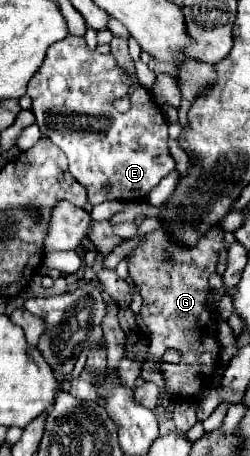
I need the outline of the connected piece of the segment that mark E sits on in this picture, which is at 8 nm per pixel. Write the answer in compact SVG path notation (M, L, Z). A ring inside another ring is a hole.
M69 34L65 40L51 44L41 68L29 80L27 94L33 100L33 112L37 116L41 132L67 154L69 172L87 188L87 196L93 206L105 200L127 202L135 198L147 198L151 188L155 188L161 178L165 178L177 168L177 162L169 152L169 124L161 108L153 102L153 98L143 86L129 92L129 78L117 66L113 56L87 50L85 38ZM127 94L131 94L131 108L127 114L119 114L113 102Z

